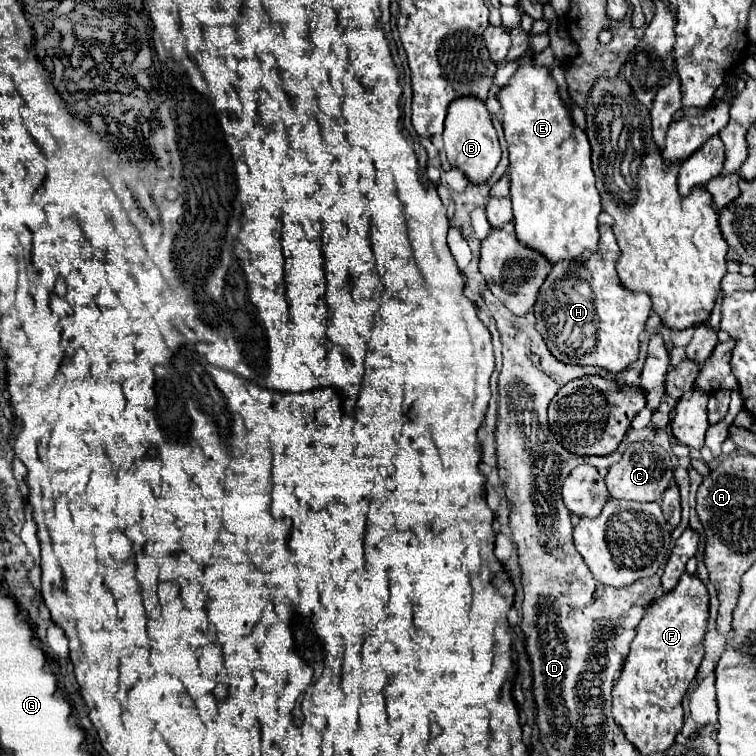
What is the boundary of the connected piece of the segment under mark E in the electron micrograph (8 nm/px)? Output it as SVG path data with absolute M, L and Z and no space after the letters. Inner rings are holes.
M531 56L519 58L519 70L511 76L507 86L499 92L503 108L503 128L509 146L509 180L515 232L523 246L539 250L551 264L561 260L573 260L583 252L597 250L597 216L601 212L601 196L595 188L595 174L591 168L591 146L587 134L571 120L569 110L563 106L557 84L549 74L549 68L533 66Z

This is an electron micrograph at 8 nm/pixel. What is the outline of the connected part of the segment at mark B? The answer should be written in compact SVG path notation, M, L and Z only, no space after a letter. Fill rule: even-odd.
M457 98L451 102L445 118L445 154L453 168L459 168L467 180L475 186L483 186L489 182L491 174L495 172L499 160L501 160L501 148L497 140L497 132L491 124L491 114L487 112L485 103L475 98Z

